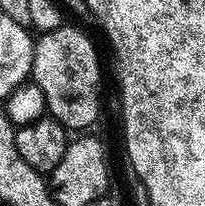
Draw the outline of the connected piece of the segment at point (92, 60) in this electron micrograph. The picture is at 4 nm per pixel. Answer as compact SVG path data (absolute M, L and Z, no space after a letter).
M69 22L62 23L60 28L40 33L33 46L32 83L43 90L43 98L48 115L59 121L67 130L89 130L101 116L101 60L97 57L97 48L93 40L85 32L72 28Z

